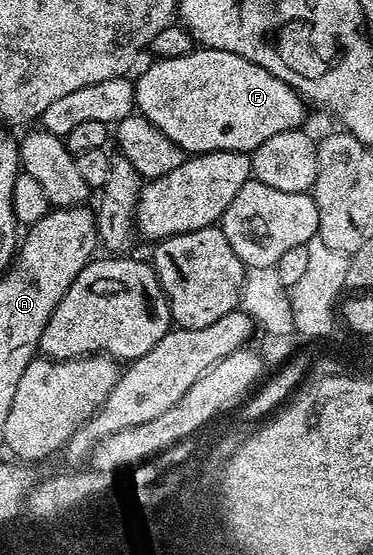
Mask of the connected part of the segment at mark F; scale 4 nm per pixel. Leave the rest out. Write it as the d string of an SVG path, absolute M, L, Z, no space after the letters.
M205 47L194 49L190 54L182 57L156 59L140 76L135 76L134 86L136 89L136 111L148 118L155 127L162 129L162 133L166 133L166 137L170 137L170 141L174 141L174 145L178 145L186 153L197 155L205 155L208 151L243 151L251 153L255 151L258 145L262 145L262 141L270 141L270 137L274 137L274 133L295 131L305 126L304 107L306 108L306 103L302 96L290 85L286 85L286 81L278 81L278 77L274 77L274 73L266 73L266 69L262 69L262 65L254 65L254 61L246 61L246 57L238 57L238 53L226 53L225 51Z

